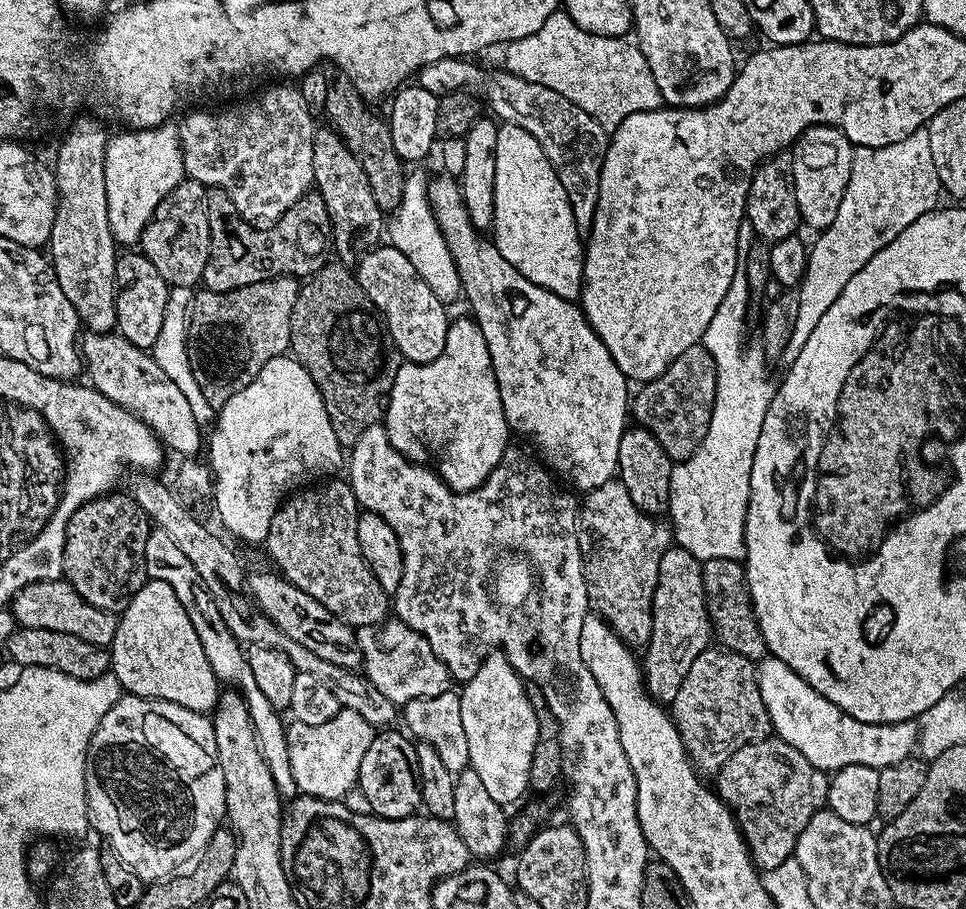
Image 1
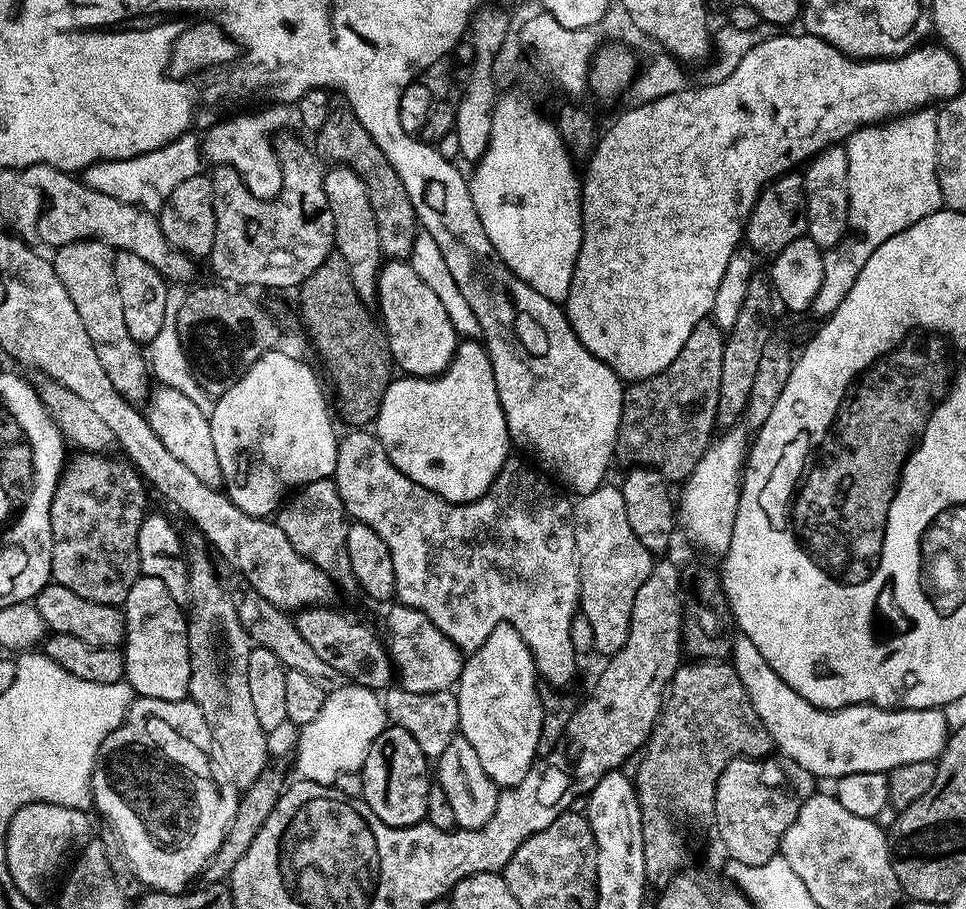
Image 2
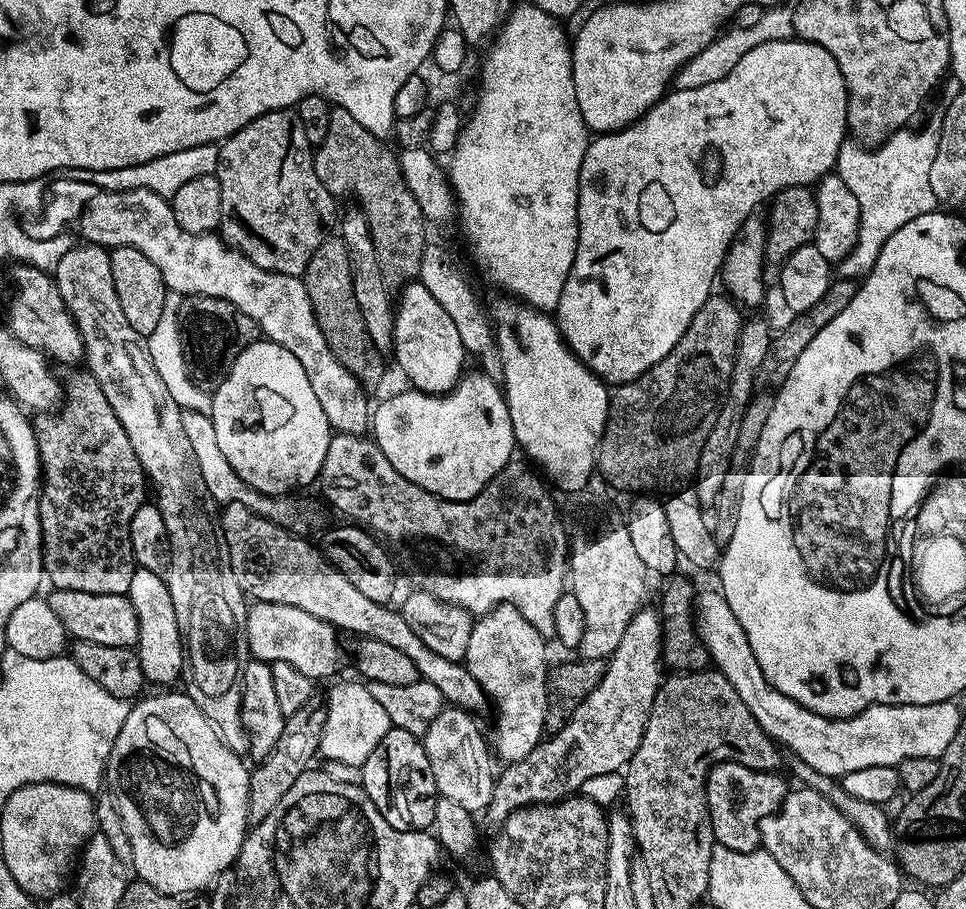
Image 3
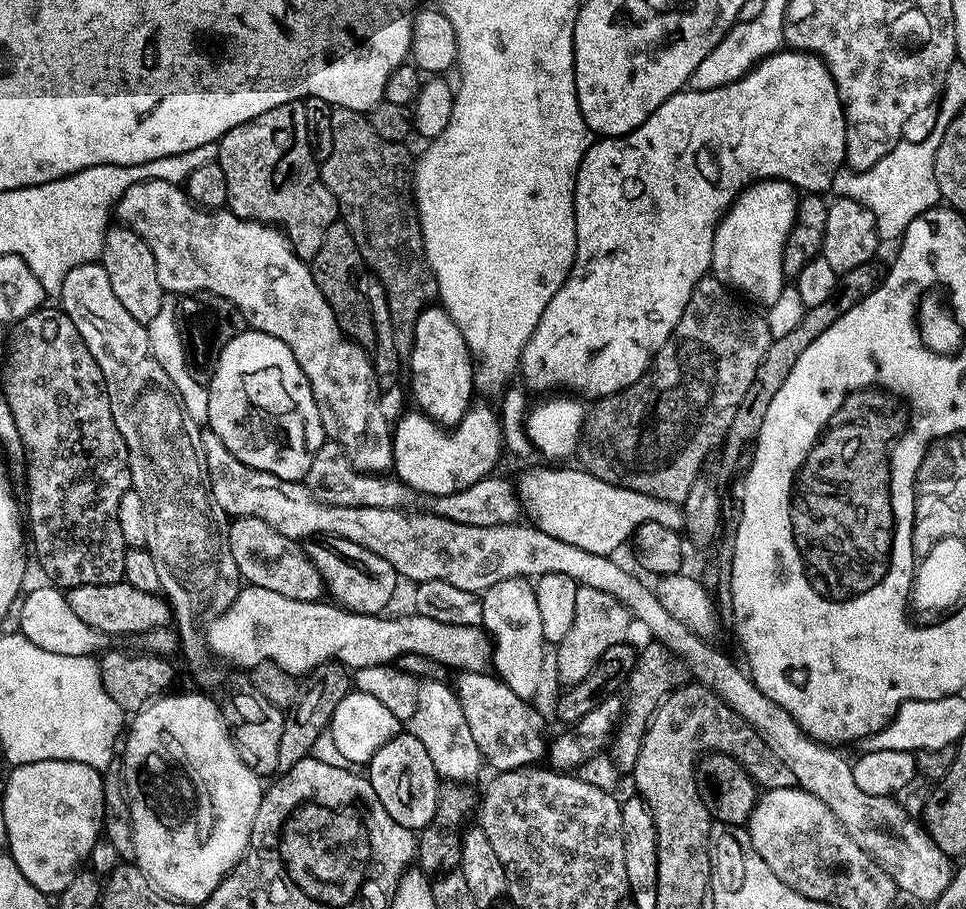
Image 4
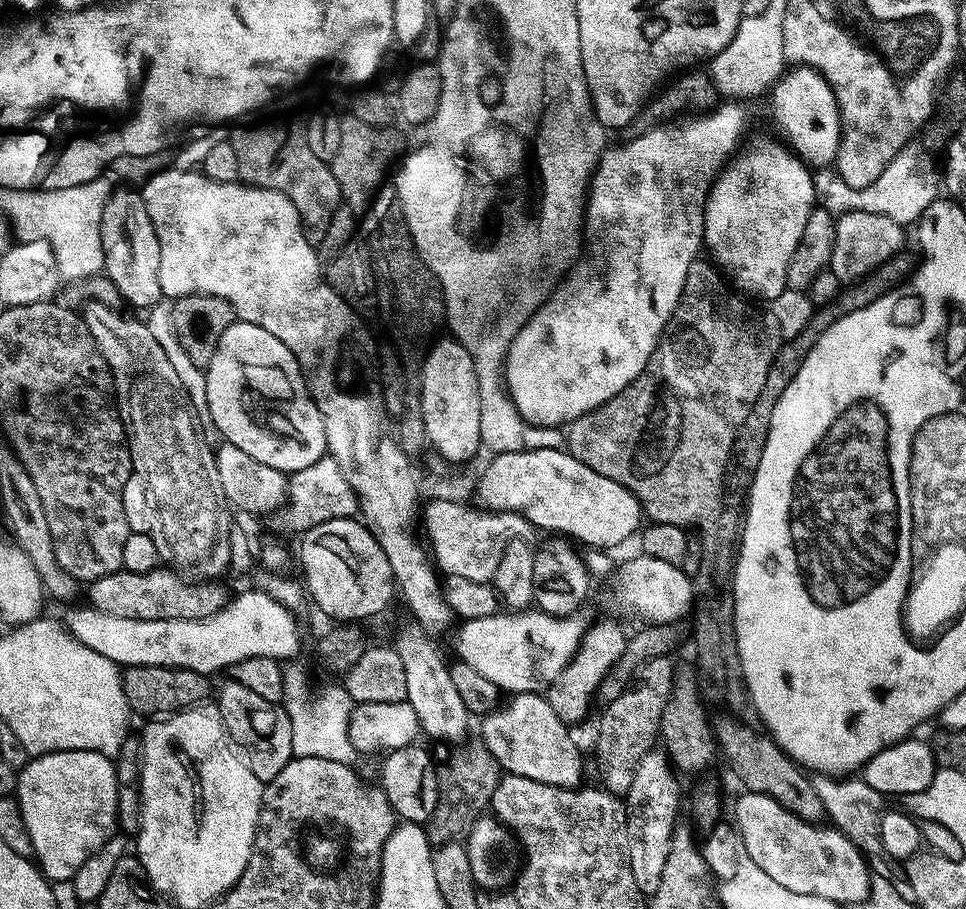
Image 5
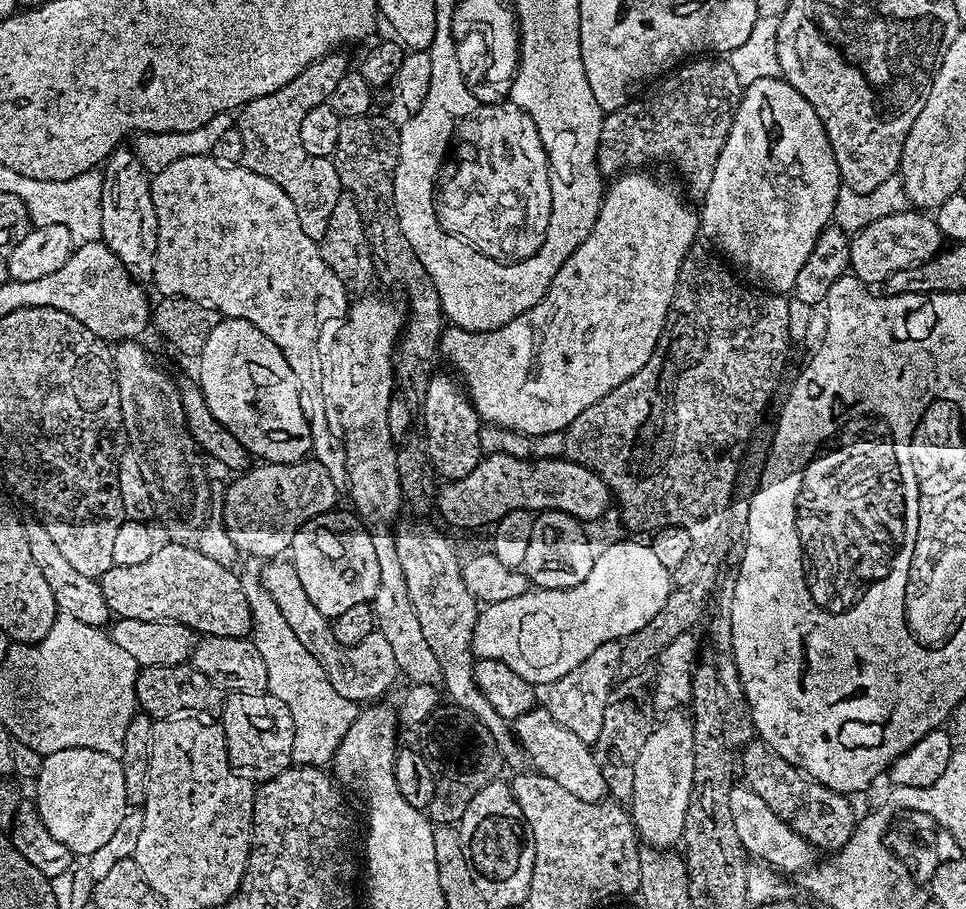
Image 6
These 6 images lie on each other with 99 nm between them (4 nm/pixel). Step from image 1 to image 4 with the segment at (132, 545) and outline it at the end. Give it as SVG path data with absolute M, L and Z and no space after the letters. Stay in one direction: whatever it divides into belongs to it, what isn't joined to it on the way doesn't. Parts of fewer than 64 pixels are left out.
M41 306L35 312L26 314L26 318L17 320L11 325L10 335L7 337L7 353L4 364L4 384L2 390L6 394L6 400L10 402L10 410L14 413L14 422L18 426L20 441L24 443L24 458L26 461L26 477L28 476L28 508L26 504L26 520L30 525L30 540L36 543L36 552L40 555L40 564L44 572L61 589L77 588L78 586L90 586L91 584L118 584L124 580L124 567L126 566L126 554L128 553L128 541L122 534L122 522L120 521L120 507L122 498L132 488L132 468L128 464L128 447L118 434L118 426L114 426L114 414L110 410L110 398L108 387L104 381L102 370L98 362L94 362L94 354L82 342L82 334L78 334L78 326L70 322L70 318L59 307Z

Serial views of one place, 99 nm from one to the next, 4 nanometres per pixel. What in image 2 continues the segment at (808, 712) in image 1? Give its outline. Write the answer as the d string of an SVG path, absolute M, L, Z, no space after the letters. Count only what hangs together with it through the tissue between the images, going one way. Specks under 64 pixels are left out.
M740 634L733 639L730 663L734 666L738 678L742 678L742 686L746 686L746 694L750 694L750 702L754 706L758 718L762 718L766 730L772 736L773 745L778 749L779 755L788 756L794 762L798 762L798 766L802 766L802 770L806 770L814 778L825 776L829 782L835 782L846 774L887 774L896 766L903 766L908 762L935 761L939 757L940 751L943 750L944 743L948 740L950 729L940 708L877 708L874 704L851 704L849 708L831 710L814 707L810 702L806 702L806 698L802 698L802 694L790 690L790 686L786 686L786 682L782 682L782 678L778 678L778 674L774 674L774 666L770 666L770 662L766 662L766 658L762 658L758 646L754 646L754 642L750 642L750 638L746 635Z

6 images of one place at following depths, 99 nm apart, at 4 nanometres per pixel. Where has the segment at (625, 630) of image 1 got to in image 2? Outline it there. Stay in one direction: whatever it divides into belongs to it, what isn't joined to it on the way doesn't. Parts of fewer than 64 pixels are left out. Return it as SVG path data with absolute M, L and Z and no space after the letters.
M605 482L598 490L579 497L572 505L572 529L574 530L574 546L576 547L576 565L580 571L580 603L579 611L583 619L590 622L592 631L592 648L600 651L604 658L611 656L622 646L630 630L630 614L634 606L634 594L638 594L638 586L646 582L646 574L650 574L654 563L653 553L638 542L638 534L630 530L630 522L626 519L626 502L622 498L619 487Z

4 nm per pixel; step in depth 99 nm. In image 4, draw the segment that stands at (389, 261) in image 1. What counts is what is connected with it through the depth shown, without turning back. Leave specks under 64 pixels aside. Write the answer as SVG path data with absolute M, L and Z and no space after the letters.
M429 306L414 322L412 352L406 357L406 372L412 375L415 407L436 424L457 424L474 403L474 361L462 338L462 330L442 306Z

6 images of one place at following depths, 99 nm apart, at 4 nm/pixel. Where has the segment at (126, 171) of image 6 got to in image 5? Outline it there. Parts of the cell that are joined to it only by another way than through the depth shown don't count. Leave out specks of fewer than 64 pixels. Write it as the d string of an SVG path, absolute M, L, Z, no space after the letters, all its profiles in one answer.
M117 187L102 210L100 233L104 255L103 275L118 290L120 300L132 308L155 308L162 300L158 278L160 247L158 234L154 234L154 222L150 222L150 214L146 214L143 195L139 191L131 192L128 188Z

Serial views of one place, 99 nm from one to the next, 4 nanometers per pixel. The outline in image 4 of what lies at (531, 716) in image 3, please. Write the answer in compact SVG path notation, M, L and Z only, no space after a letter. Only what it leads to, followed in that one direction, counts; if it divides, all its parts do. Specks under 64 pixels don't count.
M515 576L502 582L494 582L480 596L482 618L480 624L492 641L492 664L495 675L503 680L514 694L531 701L540 688L544 676L544 648L542 614L538 614L538 598L531 579Z

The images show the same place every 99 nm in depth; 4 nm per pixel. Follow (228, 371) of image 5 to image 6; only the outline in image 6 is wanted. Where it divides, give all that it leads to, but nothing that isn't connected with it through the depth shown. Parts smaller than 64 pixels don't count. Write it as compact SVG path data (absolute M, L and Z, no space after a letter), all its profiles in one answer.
M217 319L206 346L200 351L200 380L198 387L204 393L210 414L245 447L253 457L269 464L299 464L311 453L312 439L306 414L302 414L302 402L295 384L294 370L290 370L282 350L268 343L258 329L245 320Z

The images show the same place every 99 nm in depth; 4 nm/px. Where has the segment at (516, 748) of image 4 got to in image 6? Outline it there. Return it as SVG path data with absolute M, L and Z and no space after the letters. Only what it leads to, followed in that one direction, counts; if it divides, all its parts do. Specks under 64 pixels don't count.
M537 706L522 714L514 722L514 735L526 760L531 767L546 778L554 778L558 786L563 786L574 794L574 798L582 798L586 802L601 803L608 796L606 781L602 778L602 770L598 770L596 753L582 738L570 734L566 726L558 726L548 713L547 707Z

